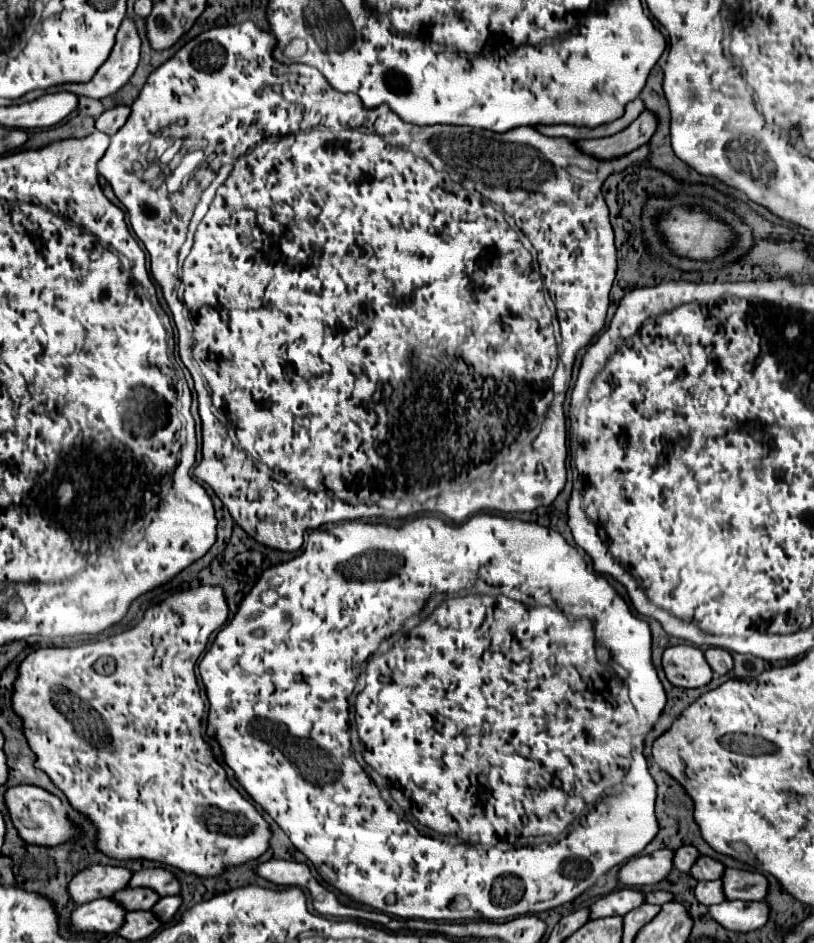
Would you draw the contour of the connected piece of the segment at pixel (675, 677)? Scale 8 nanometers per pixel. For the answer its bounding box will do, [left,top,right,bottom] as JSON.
[662,644,712,688]

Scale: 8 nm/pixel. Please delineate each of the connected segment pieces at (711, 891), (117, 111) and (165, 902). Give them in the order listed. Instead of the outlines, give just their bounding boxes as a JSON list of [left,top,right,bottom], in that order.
[[696,880,726,906],[96,104,130,136],[152,896,182,922]]

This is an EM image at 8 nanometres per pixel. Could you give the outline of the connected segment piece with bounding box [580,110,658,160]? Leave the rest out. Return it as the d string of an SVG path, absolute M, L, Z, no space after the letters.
M644 110L628 128L624 128L618 134L606 136L606 138L594 138L594 140L580 140L580 148L586 154L592 154L596 158L614 158L632 152L634 148L646 144L658 128L658 118Z

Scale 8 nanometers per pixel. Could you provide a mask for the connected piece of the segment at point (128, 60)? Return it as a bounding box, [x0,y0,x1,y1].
[48,18,142,98]

